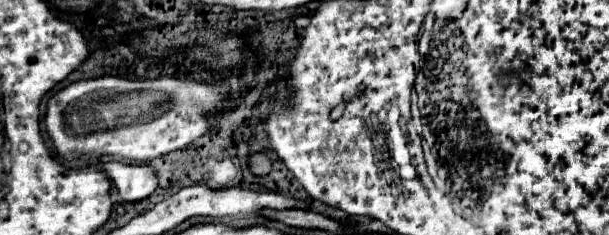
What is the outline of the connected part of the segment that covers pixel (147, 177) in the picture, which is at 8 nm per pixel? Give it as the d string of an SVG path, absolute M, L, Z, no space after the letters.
M104 163L104 173L110 177L120 197L128 203L136 203L154 193L158 181L152 167L126 165L126 163Z

